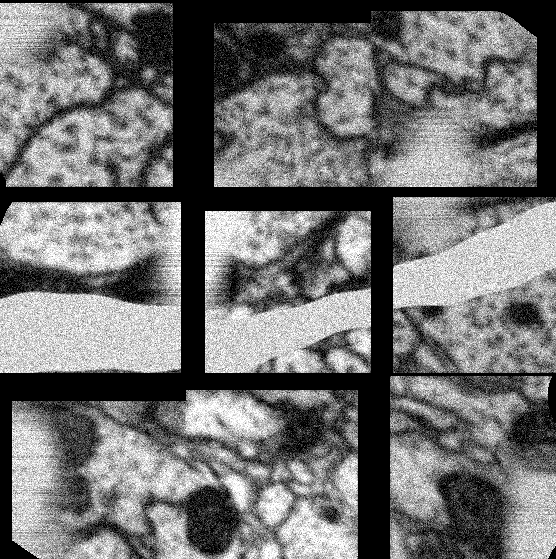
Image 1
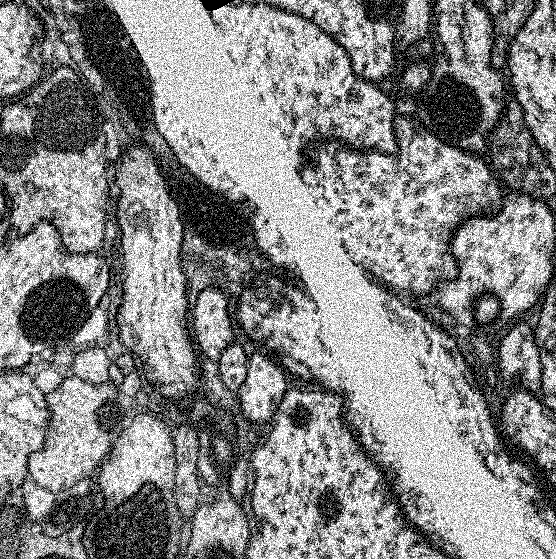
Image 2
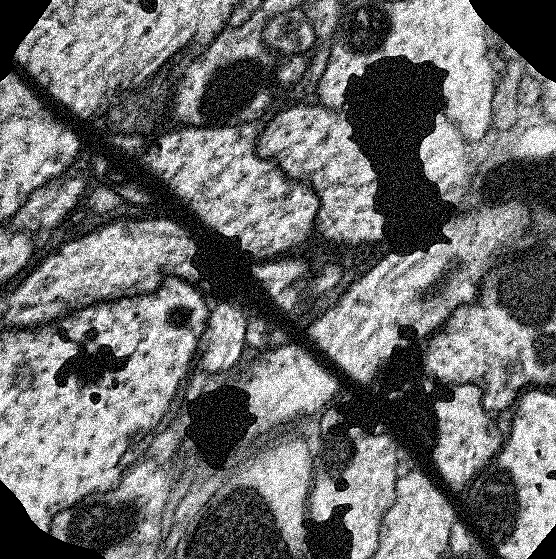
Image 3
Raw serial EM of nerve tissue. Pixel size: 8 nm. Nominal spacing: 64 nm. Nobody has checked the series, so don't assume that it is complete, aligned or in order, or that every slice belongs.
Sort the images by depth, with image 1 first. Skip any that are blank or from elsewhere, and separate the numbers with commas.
1, 2, 3

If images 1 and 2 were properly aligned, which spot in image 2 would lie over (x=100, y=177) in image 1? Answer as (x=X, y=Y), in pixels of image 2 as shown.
(x=303, y=92)

